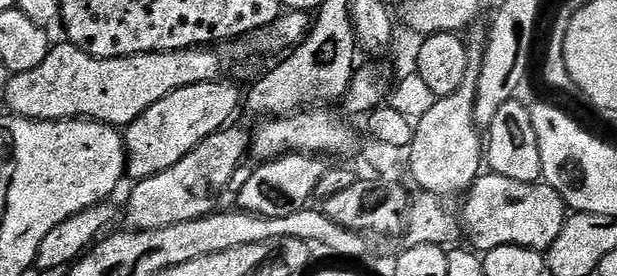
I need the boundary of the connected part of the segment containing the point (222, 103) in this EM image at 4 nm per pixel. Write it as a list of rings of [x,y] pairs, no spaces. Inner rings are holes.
[[[218,78],[195,86],[183,86],[183,90],[175,90],[167,94],[167,98],[159,98],[155,106],[139,114],[139,118],[124,129],[127,176],[130,181],[146,180],[175,166],[175,162],[179,162],[179,158],[187,158],[199,142],[220,132],[232,121],[229,119],[236,114],[237,107],[240,104],[242,107],[243,92],[236,88],[236,83],[224,84],[223,81]]]

